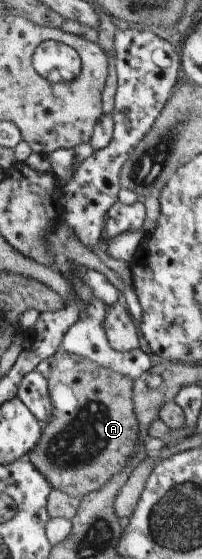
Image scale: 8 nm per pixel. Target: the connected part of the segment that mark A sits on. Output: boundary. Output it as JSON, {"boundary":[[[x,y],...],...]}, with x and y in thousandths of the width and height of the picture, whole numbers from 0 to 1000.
{"boundary":[[[302,623],[238,646],[233,678],[262,725],[257,750],[213,764],[203,784],[139,812],[134,823],[168,830],[262,875],[307,877],[342,887],[406,893],[540,862],[540,857],[624,832],[673,801],[683,764],[658,737],[663,680],[460,649],[455,644],[386,640]]]}

